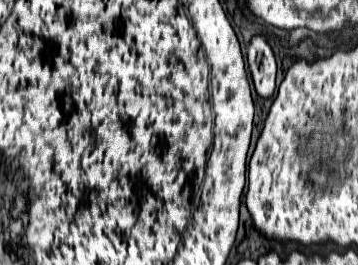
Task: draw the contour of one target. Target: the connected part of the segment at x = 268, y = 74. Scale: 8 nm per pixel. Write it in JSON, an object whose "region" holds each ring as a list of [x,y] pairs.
{"region":[[[255,35],[249,41],[247,61],[257,93],[261,97],[271,97],[276,88],[277,63],[273,49],[263,35]]]}

